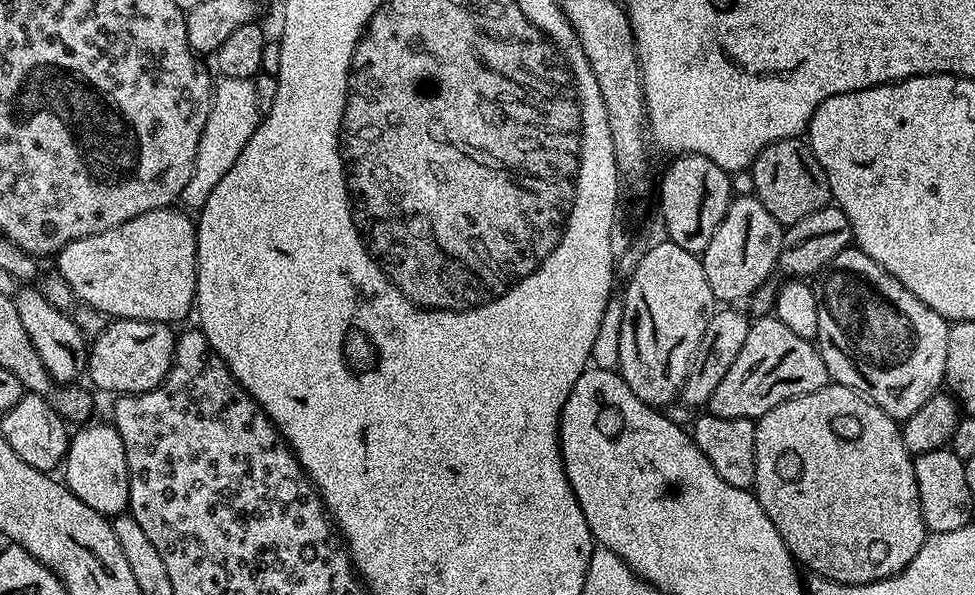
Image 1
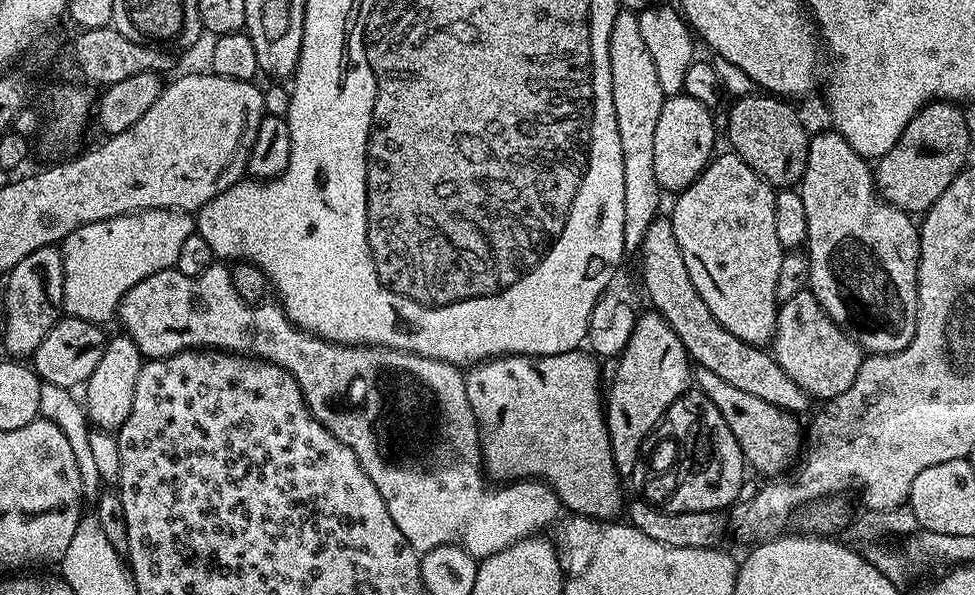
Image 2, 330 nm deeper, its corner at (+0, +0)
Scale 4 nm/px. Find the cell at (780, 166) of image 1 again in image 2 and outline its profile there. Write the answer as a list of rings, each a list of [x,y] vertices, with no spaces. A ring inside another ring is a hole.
[[[751,94],[741,96],[731,101],[732,109],[728,112],[728,140],[731,151],[747,162],[773,189],[788,190],[799,185],[806,170],[808,157],[808,142],[810,132],[804,129],[804,120],[796,113],[795,103],[781,98],[776,94]]]

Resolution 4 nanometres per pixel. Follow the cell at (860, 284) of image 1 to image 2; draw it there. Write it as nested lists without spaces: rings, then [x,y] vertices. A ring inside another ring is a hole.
[[[835,130],[827,131],[820,132],[817,136],[815,133],[809,139],[806,170],[798,185],[800,197],[806,205],[806,230],[808,231],[806,251],[810,262],[810,278],[807,287],[818,298],[818,302],[826,310],[832,321],[839,324],[845,332],[851,334],[865,353],[894,354],[908,345],[910,338],[914,338],[914,330],[916,329],[916,319],[918,318],[918,282],[916,281],[916,275],[918,274],[918,262],[920,261],[920,230],[917,221],[909,213],[902,208],[895,208],[893,204],[888,203],[887,200],[878,195],[876,178],[869,161],[858,155],[850,146],[850,142],[846,142],[846,138],[842,138],[839,132]]]

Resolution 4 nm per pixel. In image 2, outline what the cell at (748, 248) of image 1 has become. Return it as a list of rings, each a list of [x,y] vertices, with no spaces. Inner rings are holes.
[[[731,150],[725,152],[725,156],[717,155],[709,160],[704,173],[675,197],[676,205],[670,211],[670,219],[674,238],[678,238],[678,250],[682,250],[682,258],[686,262],[686,274],[690,274],[694,290],[702,294],[702,302],[710,306],[710,314],[714,314],[714,318],[718,318],[718,322],[734,334],[734,338],[764,346],[776,333],[776,287],[786,251],[778,242],[778,229],[774,226],[776,192],[743,158]]]

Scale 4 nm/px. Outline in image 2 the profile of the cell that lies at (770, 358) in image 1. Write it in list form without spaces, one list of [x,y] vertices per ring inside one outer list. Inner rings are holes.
[[[811,290],[787,297],[779,305],[776,315],[776,333],[772,335],[770,351],[775,356],[778,366],[782,366],[782,370],[786,370],[786,374],[790,374],[790,378],[794,378],[798,386],[802,386],[802,390],[806,390],[813,398],[818,400],[820,398],[819,401],[822,402],[833,400],[835,396],[842,394],[842,390],[850,390],[854,378],[858,378],[860,364],[865,358],[860,345],[839,324],[832,321]]]

